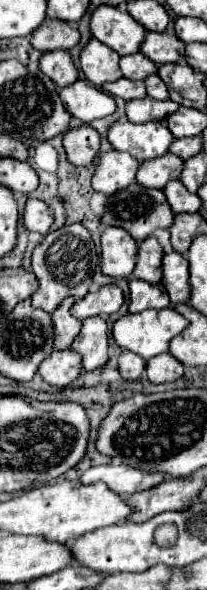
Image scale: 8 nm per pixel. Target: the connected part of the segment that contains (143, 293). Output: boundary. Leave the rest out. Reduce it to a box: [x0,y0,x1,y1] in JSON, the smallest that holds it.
[128,278,170,312]

